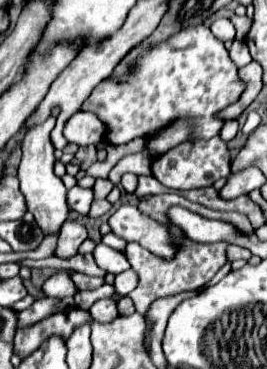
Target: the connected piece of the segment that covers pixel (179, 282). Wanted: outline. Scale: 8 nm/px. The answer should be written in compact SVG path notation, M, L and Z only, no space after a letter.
M184 238L174 260L158 260L158 256L146 252L140 244L130 242L126 246L126 258L130 260L132 270L138 274L138 286L132 290L132 302L136 306L136 312L146 316L154 300L204 286L226 264L226 248L228 244L194 244L192 240Z

